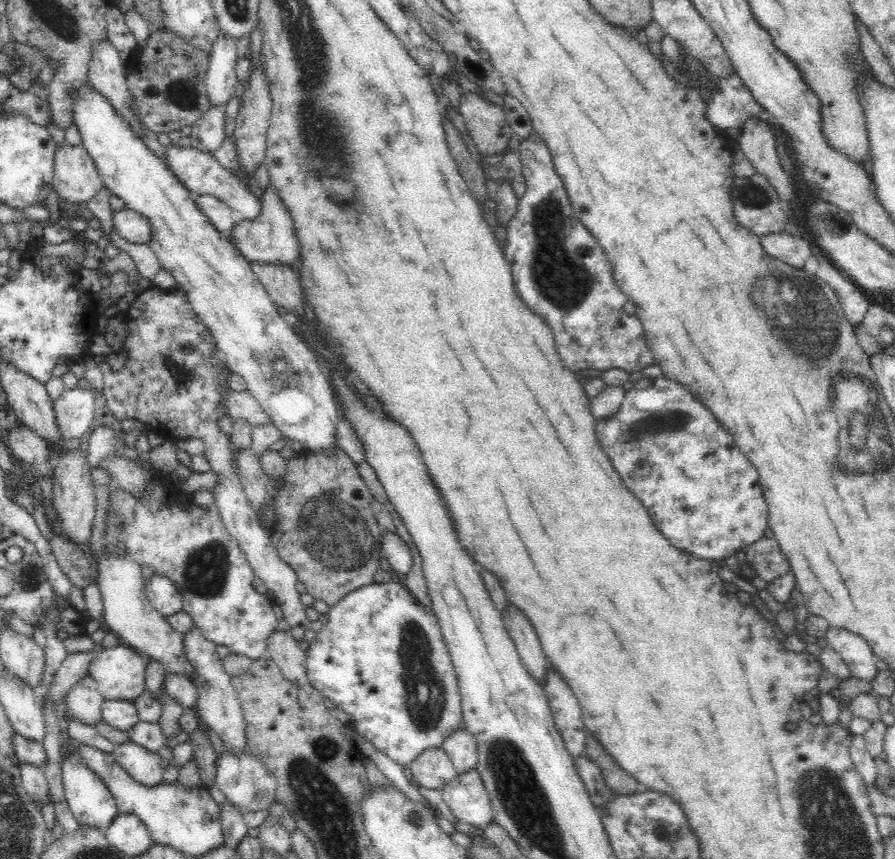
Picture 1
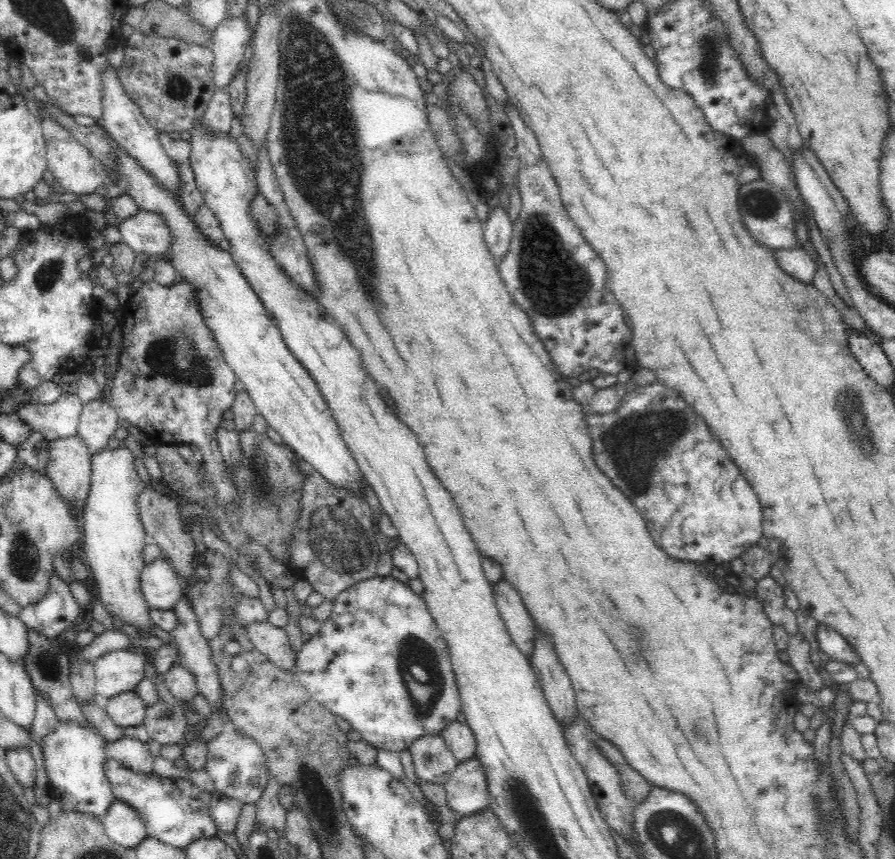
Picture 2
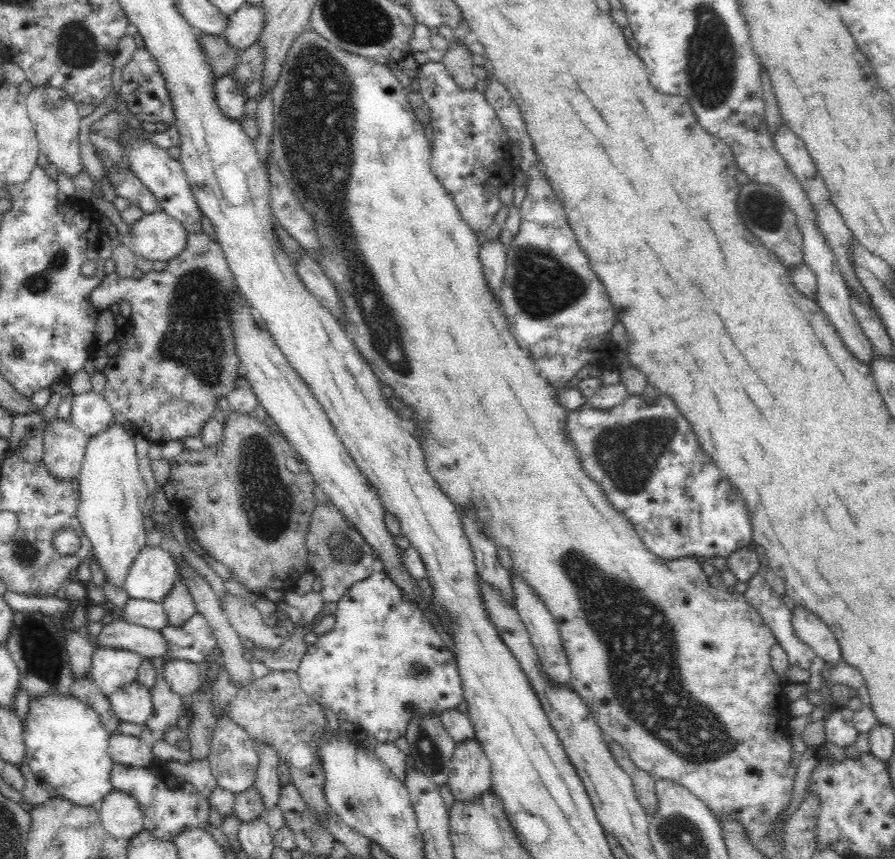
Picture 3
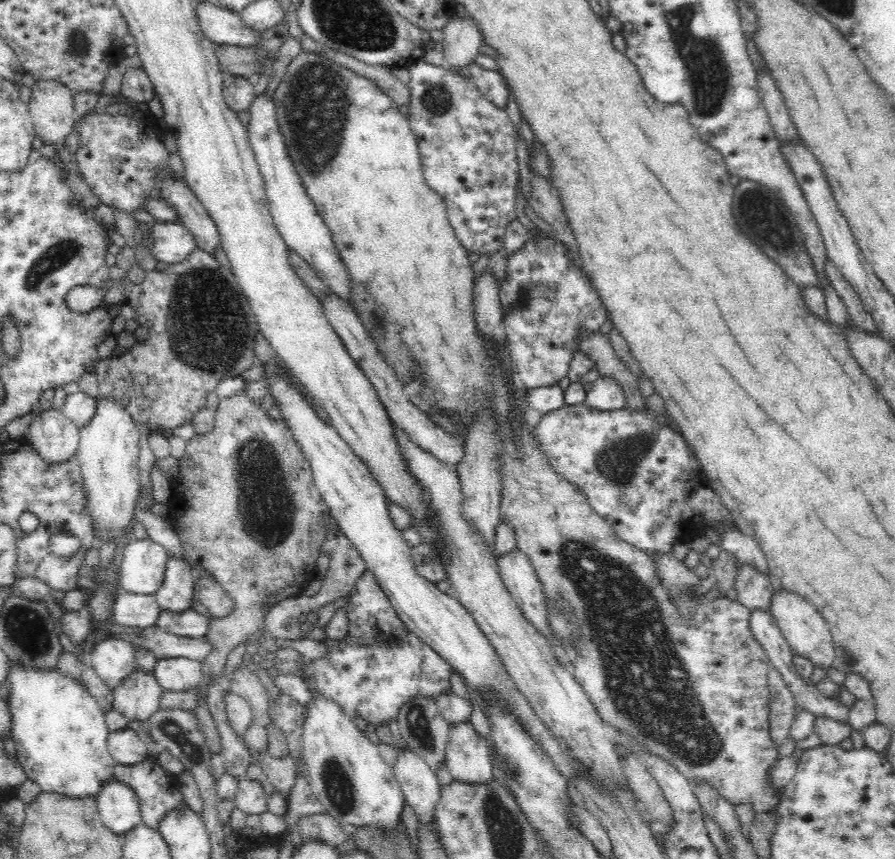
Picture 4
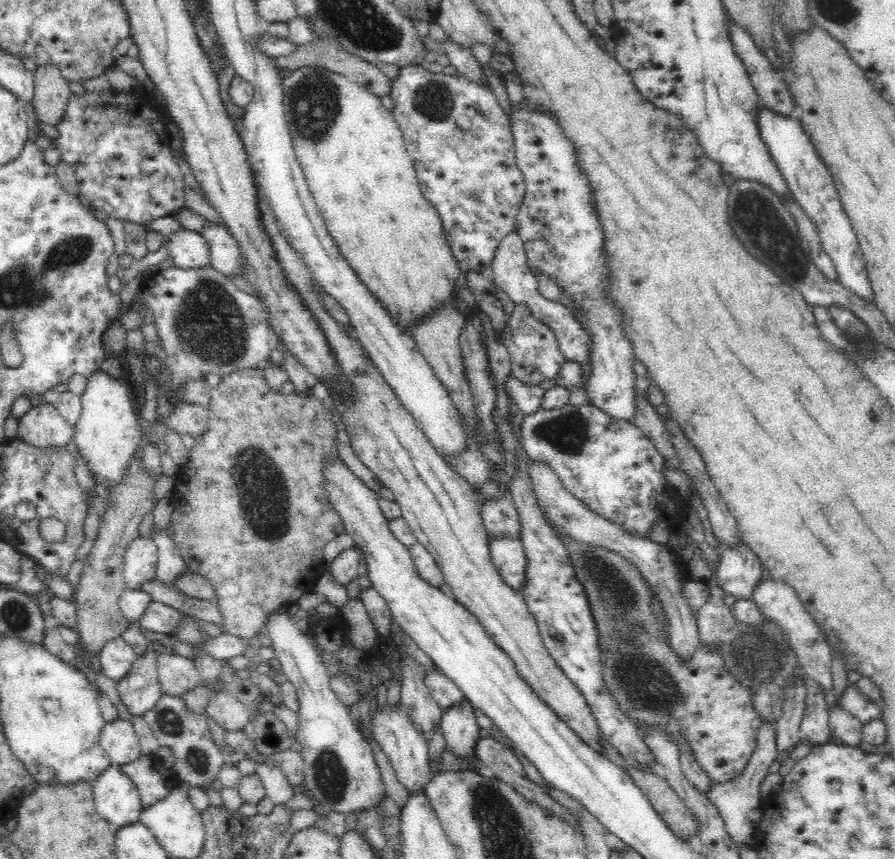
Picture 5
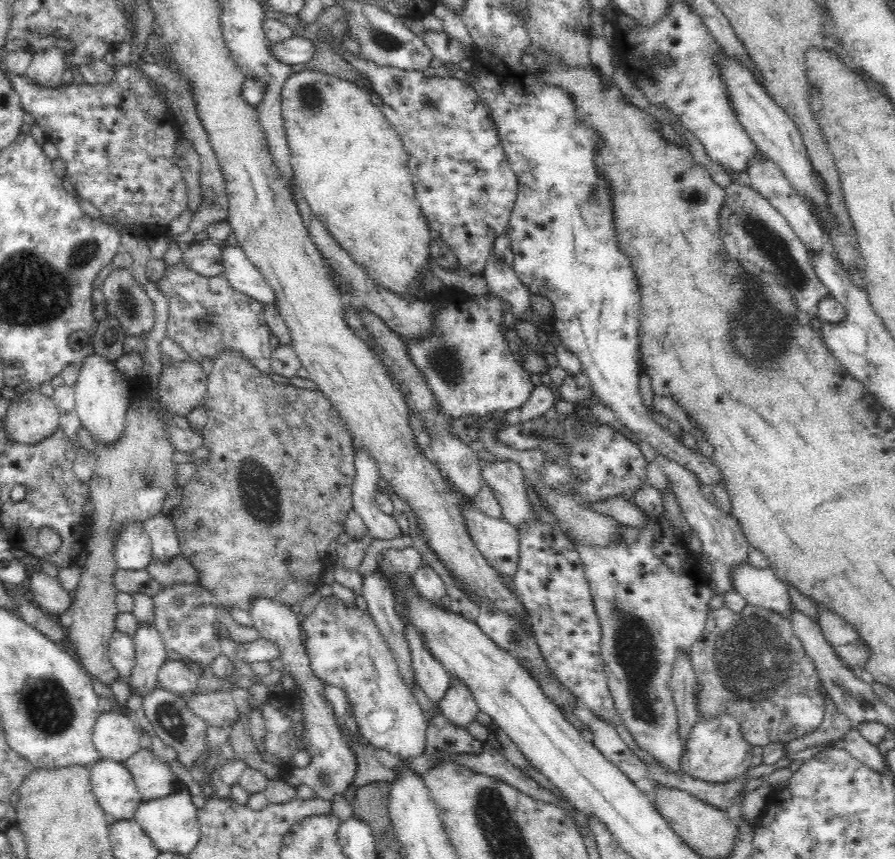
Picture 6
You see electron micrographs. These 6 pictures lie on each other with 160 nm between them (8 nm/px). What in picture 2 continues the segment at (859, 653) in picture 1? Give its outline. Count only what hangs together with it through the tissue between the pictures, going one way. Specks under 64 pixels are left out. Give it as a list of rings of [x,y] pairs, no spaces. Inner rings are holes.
[[[818,623],[815,631],[819,648],[824,654],[828,654],[830,660],[847,662],[850,664],[862,664],[856,651],[852,649],[842,635],[825,624]]]

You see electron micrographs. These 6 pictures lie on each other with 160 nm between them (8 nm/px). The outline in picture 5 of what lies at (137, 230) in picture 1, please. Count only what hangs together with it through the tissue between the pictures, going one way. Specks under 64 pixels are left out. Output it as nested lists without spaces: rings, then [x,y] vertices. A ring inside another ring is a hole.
[[[180,229],[167,239],[168,257],[177,268],[208,268],[210,249],[206,239],[193,230]]]

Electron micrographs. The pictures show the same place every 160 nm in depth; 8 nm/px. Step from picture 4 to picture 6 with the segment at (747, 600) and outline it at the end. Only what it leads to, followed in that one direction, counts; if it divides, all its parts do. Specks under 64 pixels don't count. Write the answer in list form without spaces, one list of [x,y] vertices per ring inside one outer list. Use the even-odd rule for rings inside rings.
[[[658,455],[657,460],[662,466],[667,479],[672,482],[672,488],[682,509],[683,516],[690,528],[694,528],[694,531],[698,533],[698,537],[703,544],[703,550],[700,552],[701,560],[708,561],[712,565],[712,572],[706,575],[706,584],[718,595],[732,591],[730,568],[734,568],[742,562],[748,562],[748,548],[751,548],[751,544],[741,530],[739,521],[730,515],[724,514],[701,493],[702,486],[692,471],[684,469],[684,467],[664,457],[664,455]]]

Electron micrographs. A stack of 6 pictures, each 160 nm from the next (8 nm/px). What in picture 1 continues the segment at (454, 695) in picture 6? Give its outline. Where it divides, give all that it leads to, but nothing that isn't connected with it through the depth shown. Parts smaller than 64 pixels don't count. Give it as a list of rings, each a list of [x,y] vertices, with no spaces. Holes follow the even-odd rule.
[[[476,768],[458,774],[440,791],[456,819],[482,831],[493,821],[489,794]]]

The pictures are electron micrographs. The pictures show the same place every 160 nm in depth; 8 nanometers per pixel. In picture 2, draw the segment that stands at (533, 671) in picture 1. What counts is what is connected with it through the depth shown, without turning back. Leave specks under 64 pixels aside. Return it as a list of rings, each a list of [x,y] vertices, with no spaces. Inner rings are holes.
[[[500,578],[496,584],[492,584],[492,588],[496,608],[509,635],[522,654],[529,657],[534,650],[534,619],[518,591],[505,578]]]

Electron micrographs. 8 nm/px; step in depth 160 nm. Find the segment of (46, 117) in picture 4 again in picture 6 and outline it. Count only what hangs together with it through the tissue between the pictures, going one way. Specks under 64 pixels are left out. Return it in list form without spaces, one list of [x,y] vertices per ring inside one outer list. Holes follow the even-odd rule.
[[[46,48],[32,54],[25,75],[38,84],[54,88],[62,82],[62,72],[66,68],[66,53],[59,48]]]

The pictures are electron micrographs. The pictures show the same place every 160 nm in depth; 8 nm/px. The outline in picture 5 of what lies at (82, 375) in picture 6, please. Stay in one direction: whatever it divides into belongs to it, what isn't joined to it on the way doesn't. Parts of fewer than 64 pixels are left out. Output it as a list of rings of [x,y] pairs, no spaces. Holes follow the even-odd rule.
[[[96,370],[86,377],[84,390],[81,395],[82,413],[73,425],[73,444],[84,456],[93,476],[104,486],[114,486],[118,484],[118,480],[122,480],[122,472],[126,470],[130,456],[136,452],[143,440],[147,441],[147,436],[138,424],[128,386],[123,384],[121,379]]]

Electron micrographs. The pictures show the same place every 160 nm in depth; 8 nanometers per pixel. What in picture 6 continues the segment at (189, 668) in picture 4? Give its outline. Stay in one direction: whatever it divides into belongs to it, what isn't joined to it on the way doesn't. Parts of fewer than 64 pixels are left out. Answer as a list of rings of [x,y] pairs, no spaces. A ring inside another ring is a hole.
[[[166,659],[157,675],[158,685],[176,695],[186,697],[197,690],[199,674],[190,663]]]

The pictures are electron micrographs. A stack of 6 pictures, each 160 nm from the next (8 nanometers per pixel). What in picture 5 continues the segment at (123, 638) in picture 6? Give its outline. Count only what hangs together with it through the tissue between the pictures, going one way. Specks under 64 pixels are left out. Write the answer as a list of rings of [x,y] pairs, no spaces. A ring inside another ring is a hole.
[[[117,636],[102,647],[98,658],[102,666],[101,672],[108,678],[119,681],[127,675],[127,672],[130,672],[136,656],[135,650],[126,642],[126,639]]]

